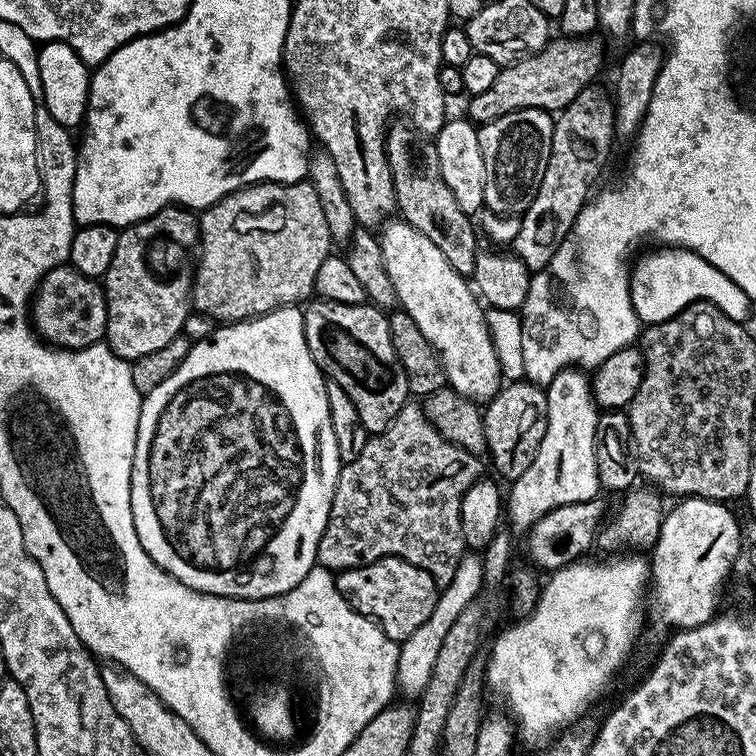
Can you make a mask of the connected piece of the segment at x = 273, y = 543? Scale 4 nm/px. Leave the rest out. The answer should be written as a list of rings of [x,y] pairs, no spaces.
[[[296,306],[276,308],[273,312],[268,312],[264,316],[217,327],[212,335],[193,343],[184,361],[177,366],[174,372],[141,399],[138,434],[134,446],[132,473],[130,474],[130,510],[134,514],[134,530],[138,534],[138,542],[142,542],[142,550],[146,550],[146,554],[150,554],[150,558],[159,568],[166,570],[174,578],[178,578],[178,582],[190,586],[194,592],[209,592],[211,596],[233,596],[239,600],[265,600],[271,596],[281,596],[290,590],[294,590],[294,586],[298,586],[298,582],[302,582],[302,578],[306,578],[306,574],[310,574],[310,570],[317,567],[316,551],[318,550],[318,542],[326,530],[326,522],[330,514],[330,506],[334,498],[336,483],[340,477],[341,467],[338,442],[334,442],[334,430],[330,426],[330,418],[328,417],[328,384],[324,373],[320,371],[320,367],[314,362],[314,358],[306,346],[303,311]]]

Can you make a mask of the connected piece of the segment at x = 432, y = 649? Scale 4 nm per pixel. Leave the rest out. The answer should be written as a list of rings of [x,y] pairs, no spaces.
[[[476,554],[464,555],[458,562],[458,570],[454,570],[454,578],[437,595],[434,614],[430,614],[430,618],[426,618],[426,622],[422,622],[422,626],[418,626],[418,630],[414,630],[414,634],[410,634],[399,645],[396,654],[396,686],[401,693],[404,691],[406,695],[412,696],[408,698],[419,697],[426,682],[430,682],[430,674],[434,674],[434,662],[438,659],[438,649],[442,647],[450,626],[454,626],[458,614],[462,614],[466,606],[474,603],[479,597],[476,595],[479,594],[480,588],[484,587],[483,559]]]

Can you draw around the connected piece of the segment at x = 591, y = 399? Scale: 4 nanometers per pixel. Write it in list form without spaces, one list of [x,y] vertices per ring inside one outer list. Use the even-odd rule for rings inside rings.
[[[568,368],[546,386],[548,413],[542,446],[522,478],[511,481],[506,492],[506,520],[513,533],[524,534],[558,506],[597,499],[601,491],[596,461],[596,431],[600,412],[587,371]]]

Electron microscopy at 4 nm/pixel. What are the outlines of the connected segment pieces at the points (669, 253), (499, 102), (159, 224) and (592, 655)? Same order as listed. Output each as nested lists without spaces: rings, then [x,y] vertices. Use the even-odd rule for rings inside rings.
[[[660,246],[657,252],[648,252],[633,268],[630,268],[628,289],[632,305],[641,325],[661,324],[674,318],[683,308],[706,300],[709,304],[718,306],[726,318],[747,321],[750,297],[738,287],[726,274],[722,274],[706,258],[688,248]]]
[[[556,38],[536,56],[520,60],[517,64],[501,67],[498,78],[484,93],[471,97],[467,102],[467,119],[477,126],[494,122],[514,110],[541,108],[543,112],[559,113],[561,108],[574,102],[582,89],[589,87],[600,70],[604,56],[596,38]]]
[[[169,206],[158,210],[150,218],[130,224],[120,232],[118,247],[110,262],[110,270],[102,278],[108,321],[104,335],[109,350],[124,360],[133,362],[143,355],[162,350],[184,331],[184,323],[192,307],[194,257],[200,243],[200,221],[195,211],[183,206]]]
[[[643,555],[622,556],[618,560],[604,560],[601,564],[595,564],[592,558],[581,558],[574,564],[568,564],[565,568],[557,568],[551,573],[552,581],[539,589],[536,606],[523,617],[521,624],[508,628],[492,644],[492,653],[486,656],[486,688],[489,693],[504,699],[504,704],[509,708],[511,719],[518,725],[518,736],[521,741],[535,746],[544,746],[549,743],[561,730],[567,729],[579,716],[588,712],[588,707],[607,690],[616,676],[616,671],[624,664],[636,635],[640,632],[640,623],[644,620],[644,595],[650,592],[650,564]]]

